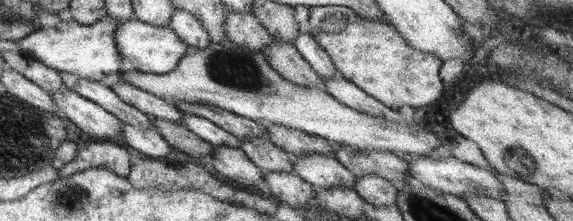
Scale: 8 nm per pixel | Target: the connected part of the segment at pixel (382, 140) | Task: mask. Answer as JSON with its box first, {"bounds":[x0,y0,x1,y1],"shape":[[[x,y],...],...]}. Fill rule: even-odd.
{"bounds":[114,40,443,156],"shape":[[[229,40],[211,43],[205,49],[189,48],[170,73],[158,75],[136,69],[121,71],[114,78],[124,80],[172,105],[178,100],[183,104],[214,105],[226,112],[260,122],[264,127],[276,124],[362,151],[378,150],[425,156],[443,145],[442,137],[424,127],[412,128],[359,113],[324,89],[308,88],[286,80],[270,66],[260,50],[249,51]]]}

